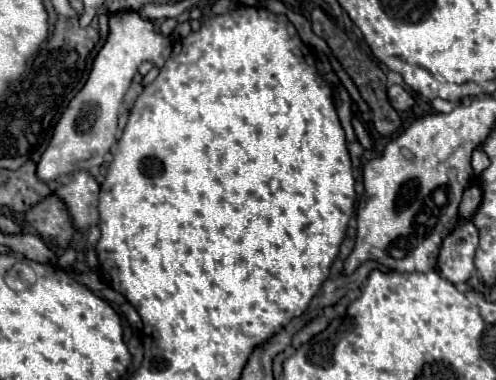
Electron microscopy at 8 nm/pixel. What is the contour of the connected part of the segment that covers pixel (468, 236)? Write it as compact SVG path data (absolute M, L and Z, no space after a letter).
M471 222L459 224L441 244L437 270L447 278L451 284L463 284L473 274L473 258L479 246L477 228Z

